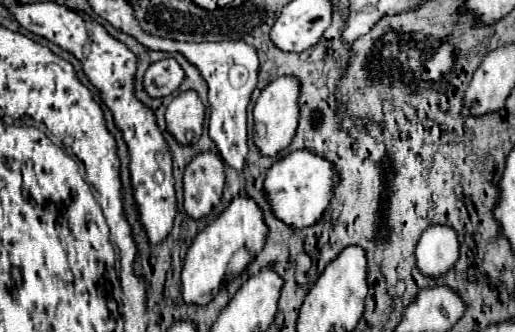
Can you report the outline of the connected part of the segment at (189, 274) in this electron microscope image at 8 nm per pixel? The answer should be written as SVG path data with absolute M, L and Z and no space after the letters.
M237 195L229 203L229 207L193 239L193 245L187 251L185 267L181 273L183 299L187 303L197 303L197 305L209 303L211 297L227 281L227 267L233 253L245 247L255 255L255 251L263 249L267 233L269 233L269 227L263 221L263 211L259 209L259 205L249 195Z

